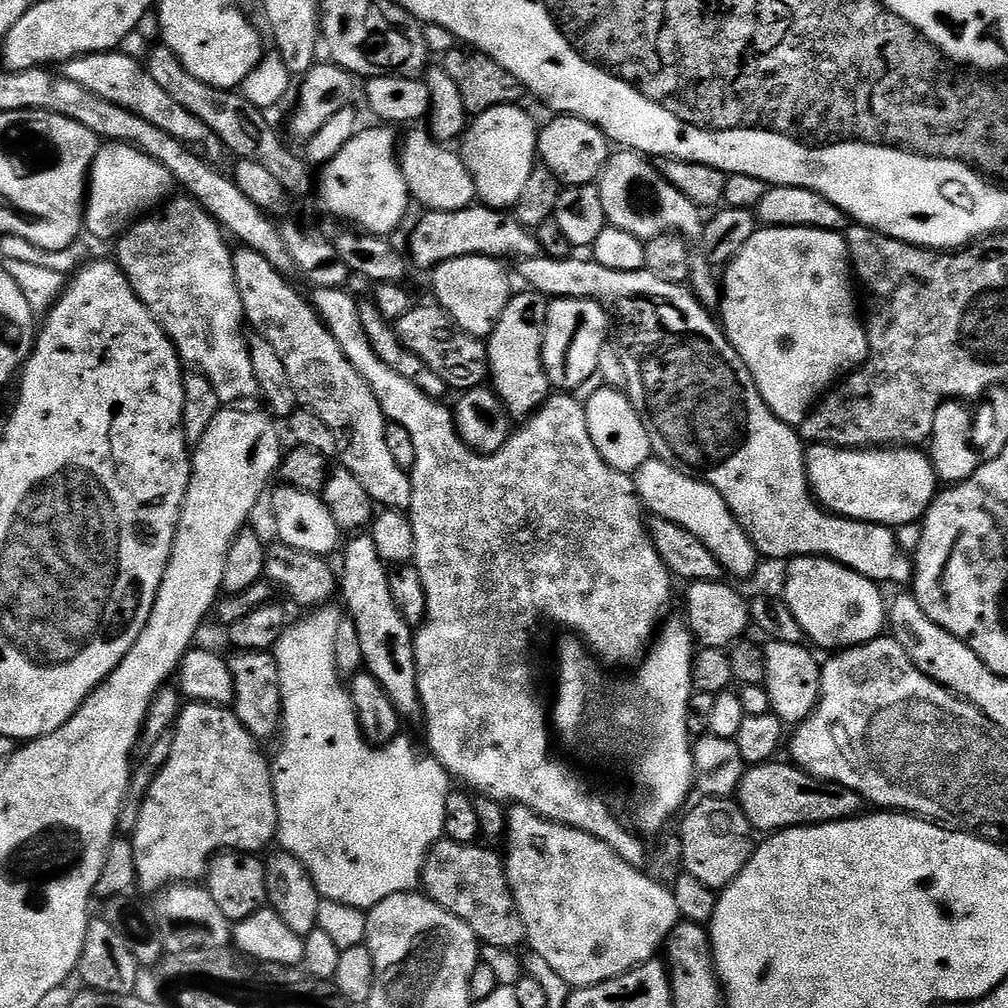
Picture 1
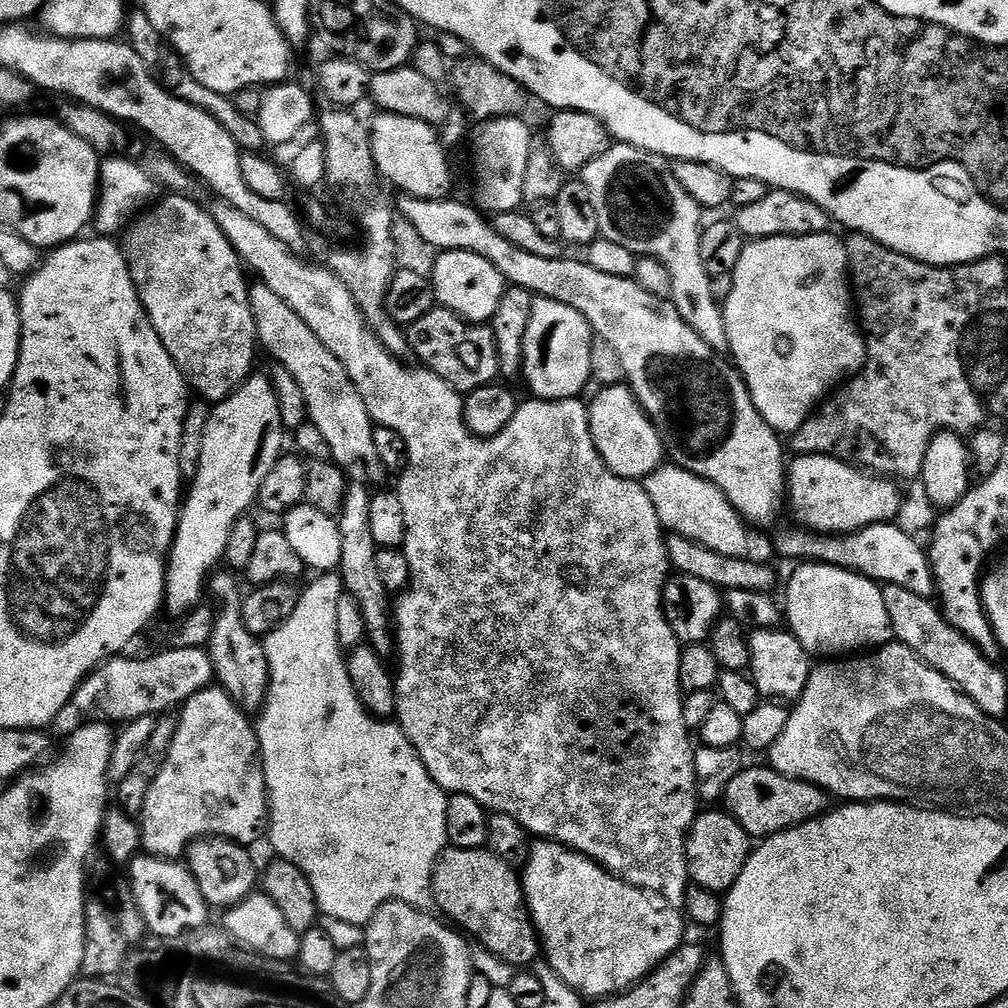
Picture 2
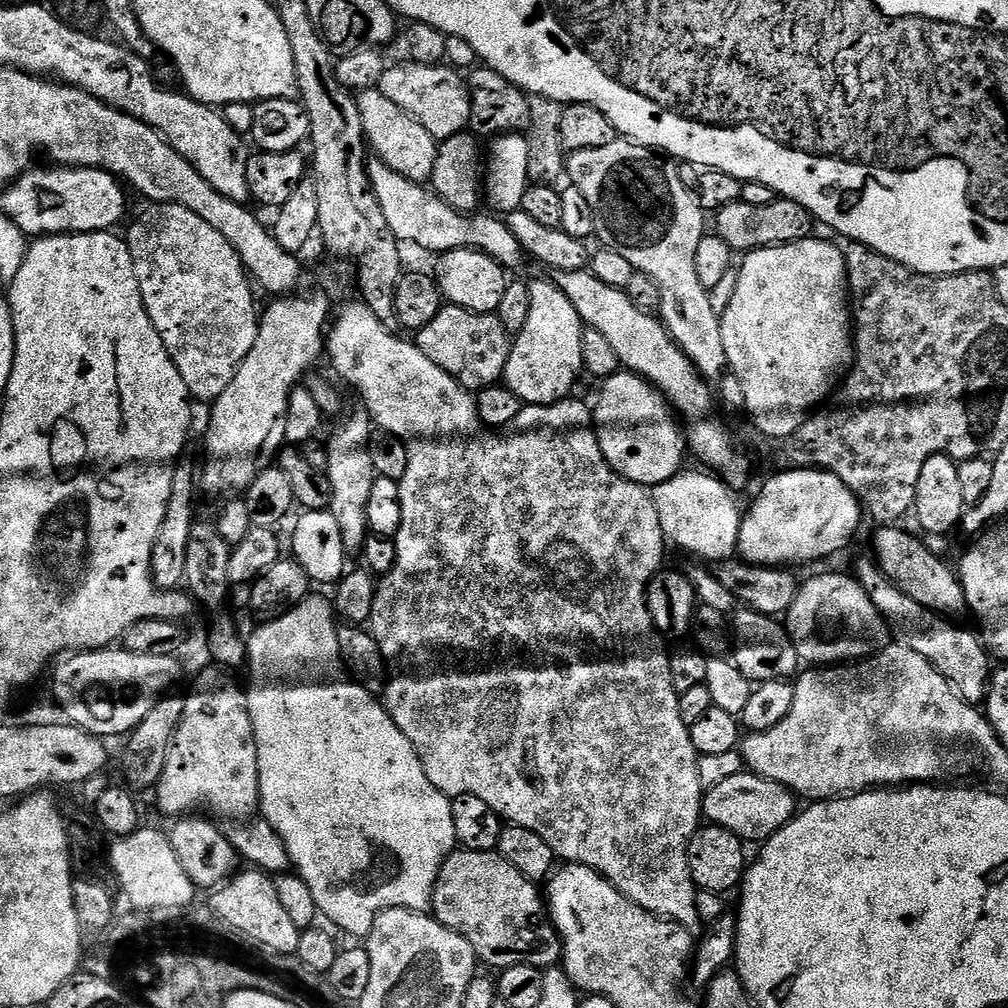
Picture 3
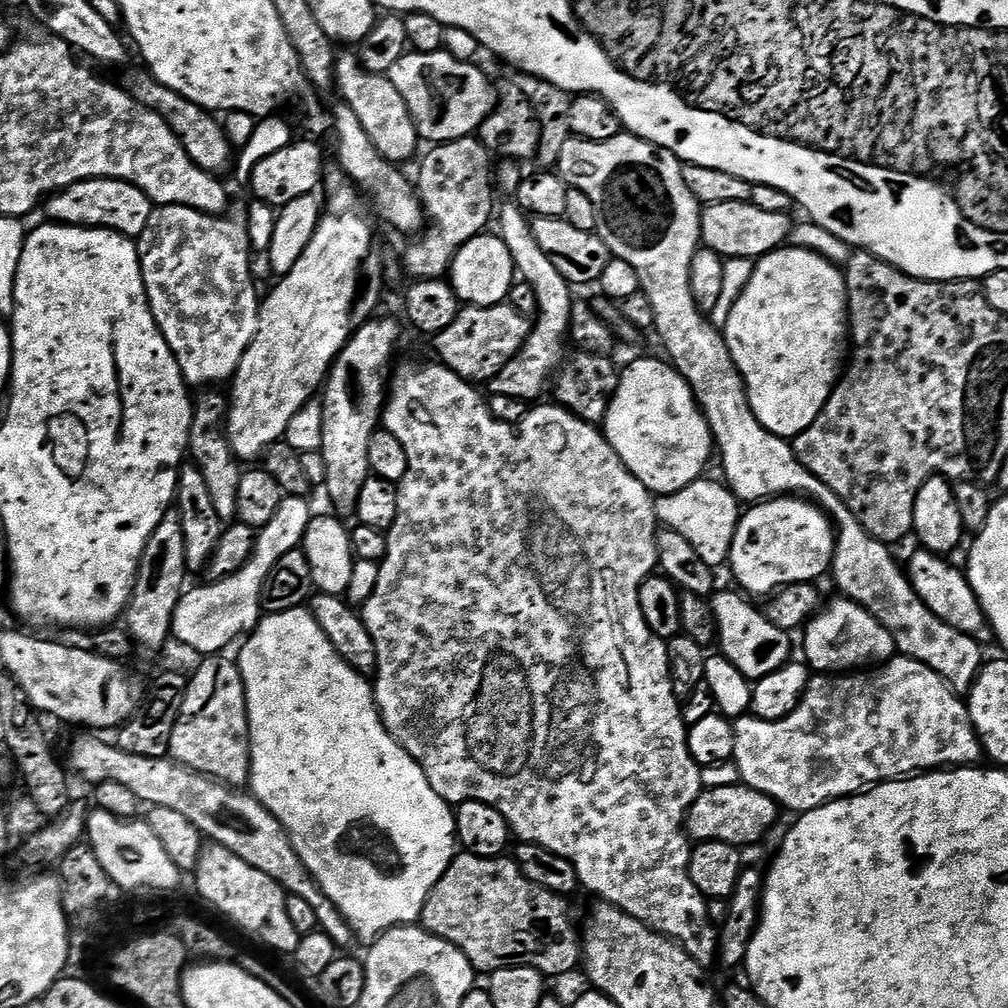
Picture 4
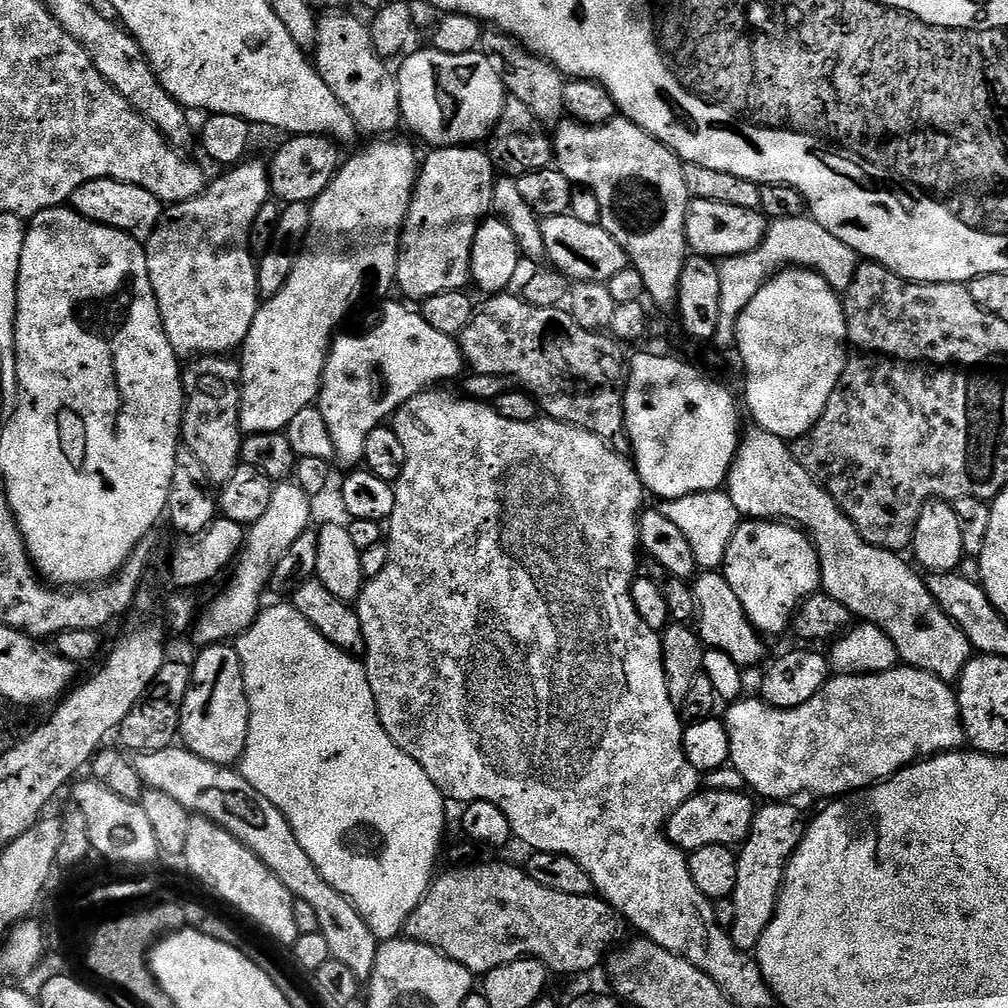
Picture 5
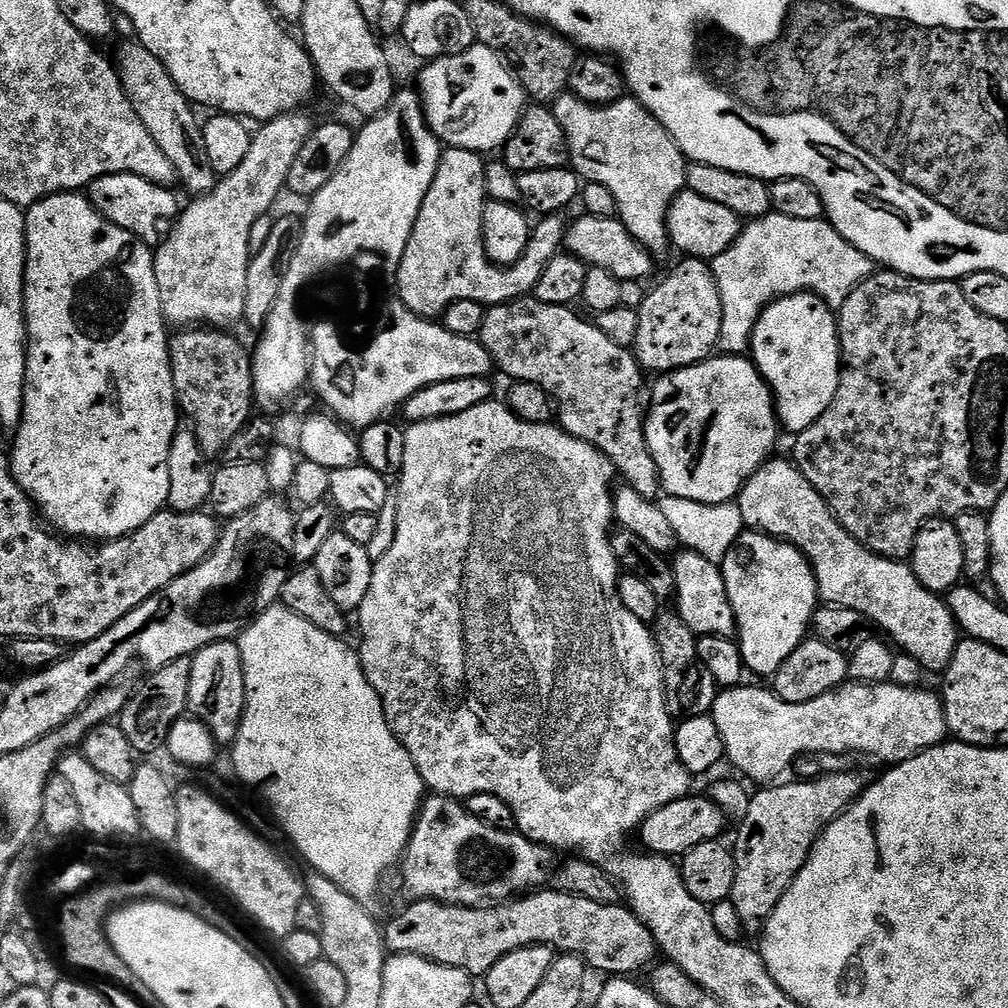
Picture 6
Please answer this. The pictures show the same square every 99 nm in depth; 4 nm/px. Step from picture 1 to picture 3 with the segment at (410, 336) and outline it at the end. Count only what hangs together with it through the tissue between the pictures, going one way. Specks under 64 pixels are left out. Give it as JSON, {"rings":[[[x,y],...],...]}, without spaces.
{"rings":[[[445,303],[444,307],[438,310],[438,315],[426,326],[422,326],[419,332],[415,333],[414,342],[434,366],[446,370],[464,388],[479,390],[488,388],[492,384],[501,383],[504,367],[510,358],[513,337],[506,330],[506,326],[495,312],[471,312],[457,304]]]}

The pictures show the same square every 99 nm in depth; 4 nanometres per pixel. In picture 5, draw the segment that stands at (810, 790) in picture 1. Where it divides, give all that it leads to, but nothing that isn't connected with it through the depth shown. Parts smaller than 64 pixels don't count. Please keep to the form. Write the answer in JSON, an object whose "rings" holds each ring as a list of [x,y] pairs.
{"rings":[[[718,790],[697,791],[674,814],[668,817],[666,835],[675,848],[680,848],[685,854],[702,850],[702,846],[726,846],[732,848],[744,843],[752,832],[752,819],[756,817],[757,805],[752,805],[753,797],[747,791],[727,792]]]}

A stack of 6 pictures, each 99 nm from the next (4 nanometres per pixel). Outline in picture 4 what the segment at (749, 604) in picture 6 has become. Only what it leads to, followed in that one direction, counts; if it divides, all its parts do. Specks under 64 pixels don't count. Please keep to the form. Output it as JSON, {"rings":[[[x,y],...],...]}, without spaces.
{"rings":[[[793,494],[762,500],[741,515],[727,567],[732,568],[741,593],[768,598],[788,584],[811,584],[819,581],[819,576],[827,577],[832,566],[835,533],[824,510],[806,498]]]}

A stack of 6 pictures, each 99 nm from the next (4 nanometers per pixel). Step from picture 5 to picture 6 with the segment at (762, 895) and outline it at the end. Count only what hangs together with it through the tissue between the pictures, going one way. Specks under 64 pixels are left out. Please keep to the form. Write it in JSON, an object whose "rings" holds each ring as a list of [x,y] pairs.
{"rings":[[[832,772],[821,780],[800,780],[797,784],[779,784],[761,787],[764,789],[753,795],[750,810],[746,810],[746,818],[739,821],[737,827],[740,829],[736,832],[736,844],[734,843],[736,869],[730,899],[734,902],[739,917],[742,918],[745,933],[748,934],[763,933],[764,926],[774,914],[778,902],[782,902],[782,894],[786,894],[798,870],[802,870],[816,838],[824,833],[828,823],[856,801],[866,787],[866,780],[856,772]]]}

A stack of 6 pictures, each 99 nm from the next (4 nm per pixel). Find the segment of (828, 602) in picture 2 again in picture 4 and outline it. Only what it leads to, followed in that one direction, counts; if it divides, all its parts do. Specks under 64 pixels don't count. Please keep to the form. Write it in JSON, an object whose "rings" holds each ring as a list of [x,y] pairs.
{"rings":[[[835,598],[823,605],[820,611],[808,621],[803,629],[804,656],[809,669],[816,674],[848,674],[853,670],[864,670],[869,666],[879,666],[897,655],[894,638],[862,606],[852,600]]]}

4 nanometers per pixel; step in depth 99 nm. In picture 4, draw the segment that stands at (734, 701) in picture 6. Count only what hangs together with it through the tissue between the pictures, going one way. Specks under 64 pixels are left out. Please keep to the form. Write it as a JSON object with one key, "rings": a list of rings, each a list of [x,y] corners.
{"rings":[[[895,655],[891,660],[879,665],[875,670],[856,670],[851,674],[816,674],[808,681],[808,689],[800,700],[800,705],[786,718],[781,720],[757,720],[745,714],[734,724],[734,754],[732,760],[740,771],[740,778],[748,787],[766,794],[776,801],[781,809],[789,808],[795,814],[803,814],[830,800],[841,800],[844,796],[854,796],[886,780],[899,780],[913,774],[923,774],[936,769],[951,770],[957,766],[976,766],[981,763],[982,749],[970,722],[967,703],[940,677],[922,662],[911,660],[909,656]]]}

